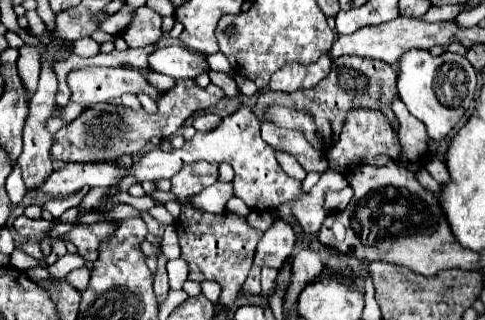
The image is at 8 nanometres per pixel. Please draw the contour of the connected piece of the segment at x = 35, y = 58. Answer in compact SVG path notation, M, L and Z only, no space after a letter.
M22 45L18 57L18 75L26 93L32 97L36 93L38 77L40 77L40 51L36 45Z

